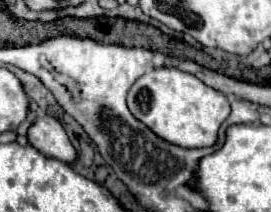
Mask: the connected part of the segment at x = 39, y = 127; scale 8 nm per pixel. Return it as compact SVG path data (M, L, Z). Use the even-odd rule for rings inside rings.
M42 116L34 120L28 130L28 142L46 158L56 158L66 164L76 162L76 148L68 140L68 134L60 126L60 122L52 116Z

